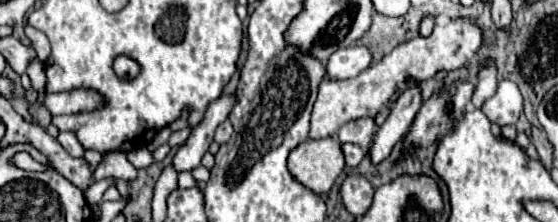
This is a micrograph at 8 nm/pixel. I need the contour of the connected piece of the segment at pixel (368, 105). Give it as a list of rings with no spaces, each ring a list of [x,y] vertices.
[[[457,18],[445,26],[437,24],[431,36],[427,38],[417,36],[409,42],[399,44],[391,54],[383,56],[383,60],[369,66],[355,78],[347,78],[347,80],[325,78],[319,86],[319,96],[313,108],[309,138],[333,136],[345,122],[355,120],[355,118],[363,118],[363,116],[373,118],[393,98],[393,94],[397,94],[407,82],[421,84],[433,78],[439,70],[449,72],[449,70],[461,68],[467,60],[475,56],[479,46],[481,46],[479,26],[467,18]]]

